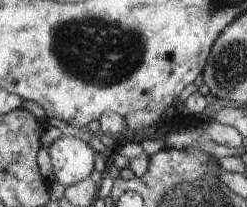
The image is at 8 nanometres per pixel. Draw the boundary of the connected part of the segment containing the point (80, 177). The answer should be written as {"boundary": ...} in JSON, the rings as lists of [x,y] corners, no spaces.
{"boundary":[[[61,136],[47,152],[53,165],[54,181],[69,187],[86,180],[93,171],[93,149],[74,136]]]}

